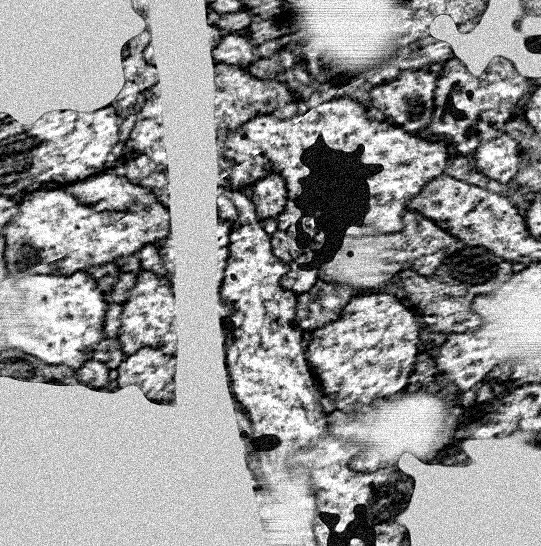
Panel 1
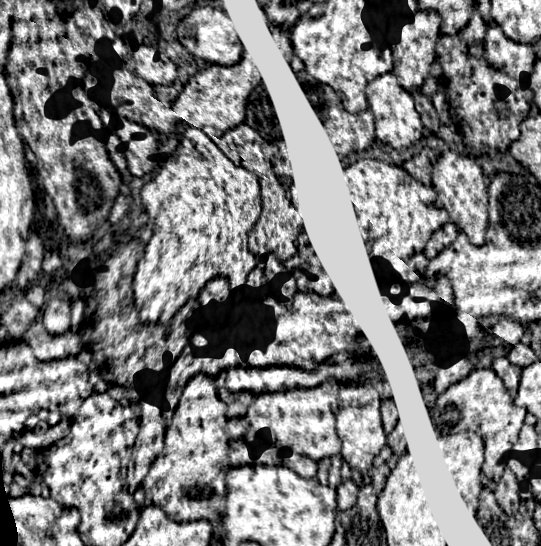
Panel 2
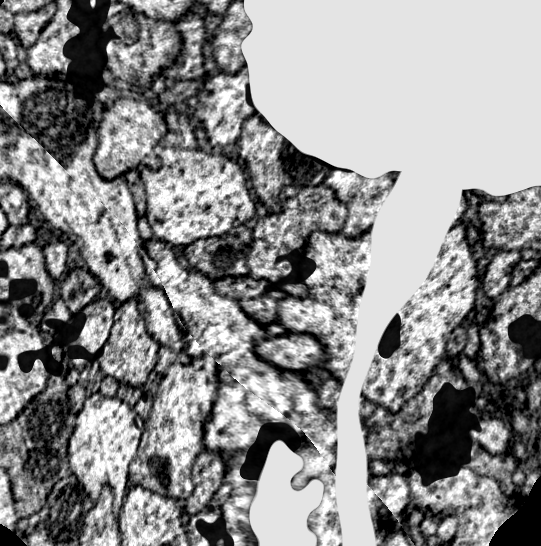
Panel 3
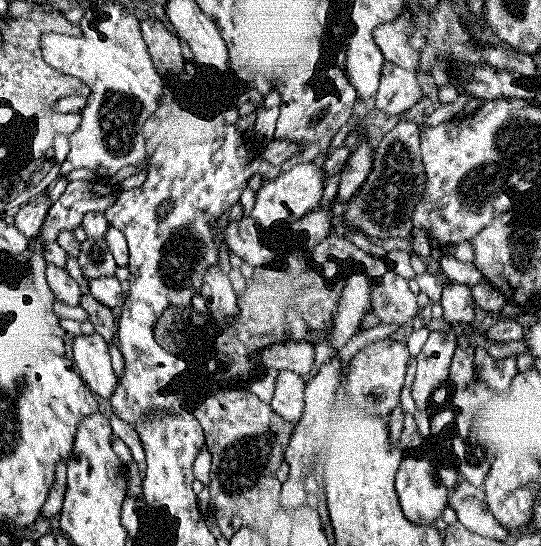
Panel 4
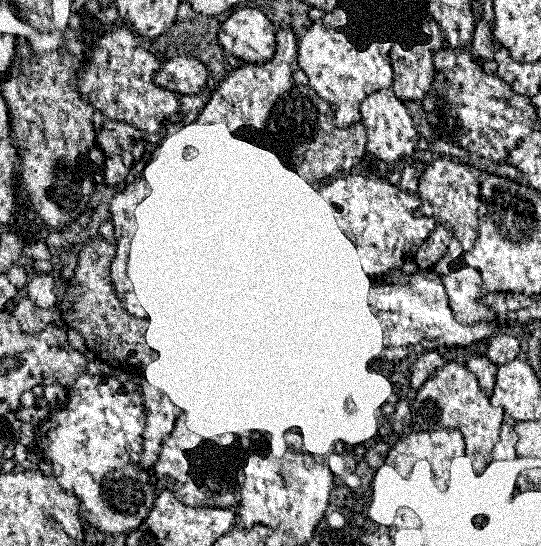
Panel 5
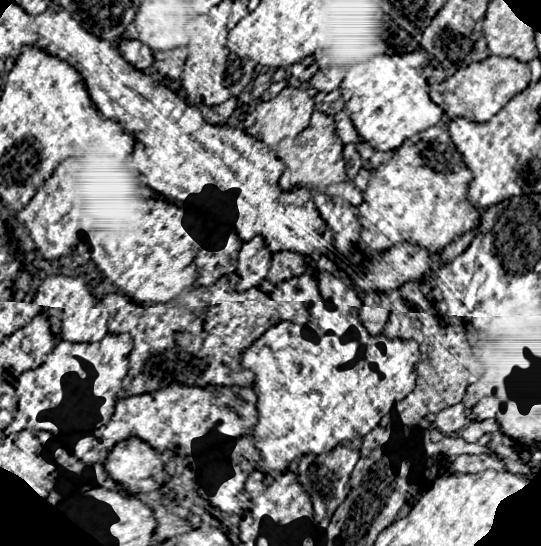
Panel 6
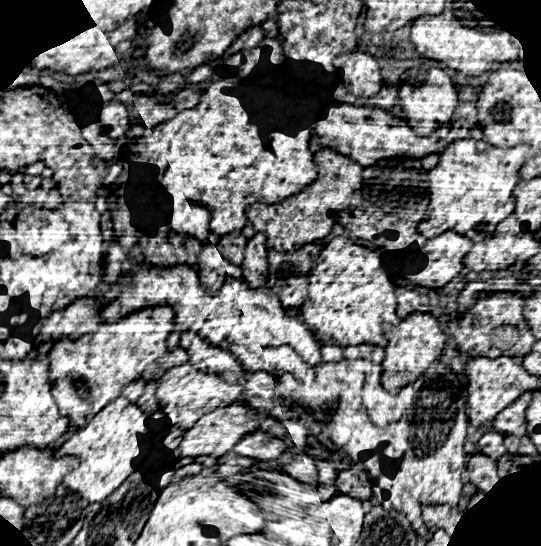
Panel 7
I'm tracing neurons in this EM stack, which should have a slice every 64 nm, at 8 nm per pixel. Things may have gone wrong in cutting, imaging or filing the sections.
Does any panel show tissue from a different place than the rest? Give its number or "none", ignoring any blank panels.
4

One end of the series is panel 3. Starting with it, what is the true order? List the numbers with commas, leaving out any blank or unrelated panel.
3, 7, 2, 5, 1, 6

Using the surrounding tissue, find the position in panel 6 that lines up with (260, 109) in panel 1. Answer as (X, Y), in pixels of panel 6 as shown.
(413, 393)

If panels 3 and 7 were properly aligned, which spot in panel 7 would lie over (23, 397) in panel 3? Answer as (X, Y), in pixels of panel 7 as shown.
(153, 517)

